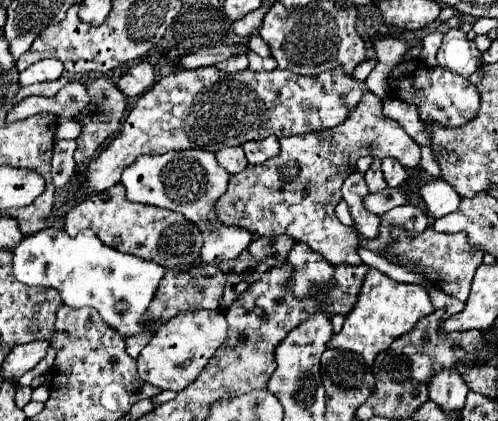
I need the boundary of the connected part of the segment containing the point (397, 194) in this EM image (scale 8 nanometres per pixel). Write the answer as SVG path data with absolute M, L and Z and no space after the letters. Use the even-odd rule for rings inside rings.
M384 188L376 194L368 194L368 198L364 198L364 208L368 212L380 216L404 202L406 202L406 196L398 188Z

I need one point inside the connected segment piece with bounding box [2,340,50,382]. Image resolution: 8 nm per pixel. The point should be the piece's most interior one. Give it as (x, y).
(22, 358)

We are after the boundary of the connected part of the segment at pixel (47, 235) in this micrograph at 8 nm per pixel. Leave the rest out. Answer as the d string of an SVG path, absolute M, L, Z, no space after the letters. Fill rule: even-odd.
M44 228L24 236L14 248L14 276L28 286L48 286L58 290L66 306L92 306L112 330L122 338L128 338L154 330L154 320L144 320L144 314L158 290L164 268L156 266L152 260L122 254L116 248L102 244L92 230L82 230L70 238L64 230ZM116 300L126 300L128 310L124 314L114 312Z

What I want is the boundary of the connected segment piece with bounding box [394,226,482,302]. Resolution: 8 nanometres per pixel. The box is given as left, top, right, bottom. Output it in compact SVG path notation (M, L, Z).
M428 226L422 234L408 234L408 232L404 234L402 230L398 230L394 250L400 258L404 258L404 262L416 262L420 266L420 270L424 270L424 274L432 280L432 284L438 290L442 290L462 302L468 298L474 272L482 264L482 250L472 246L466 240L464 232L440 234L440 232L432 230L432 226Z

